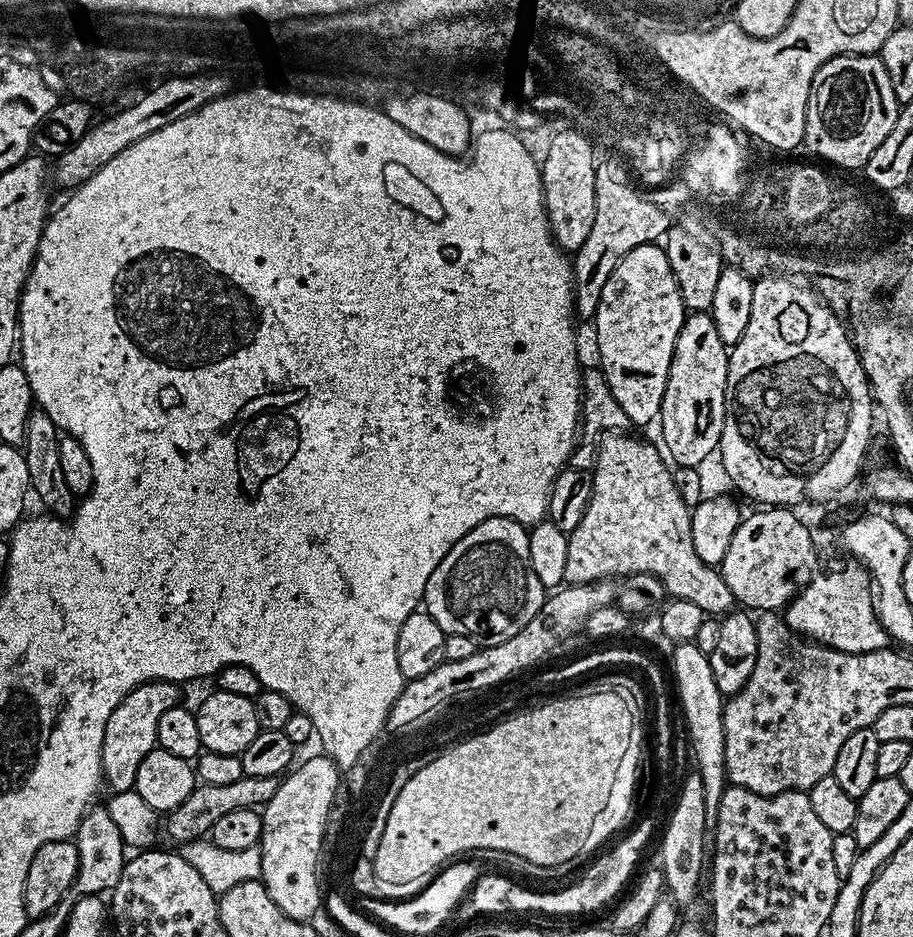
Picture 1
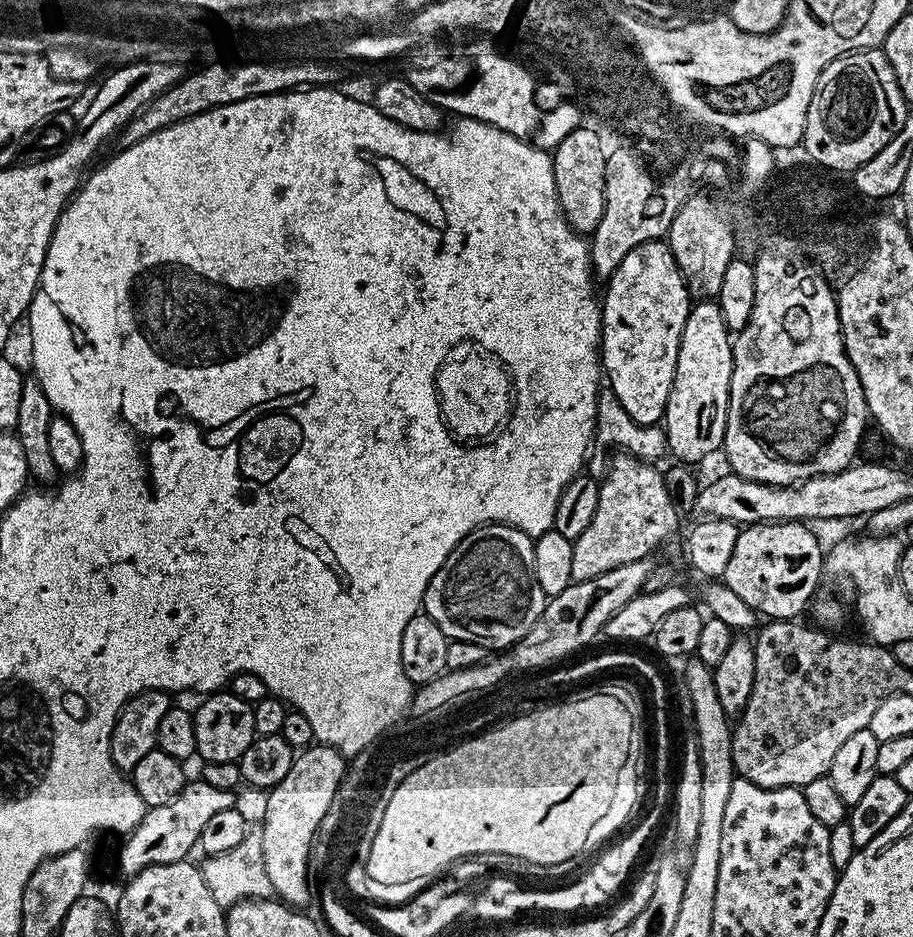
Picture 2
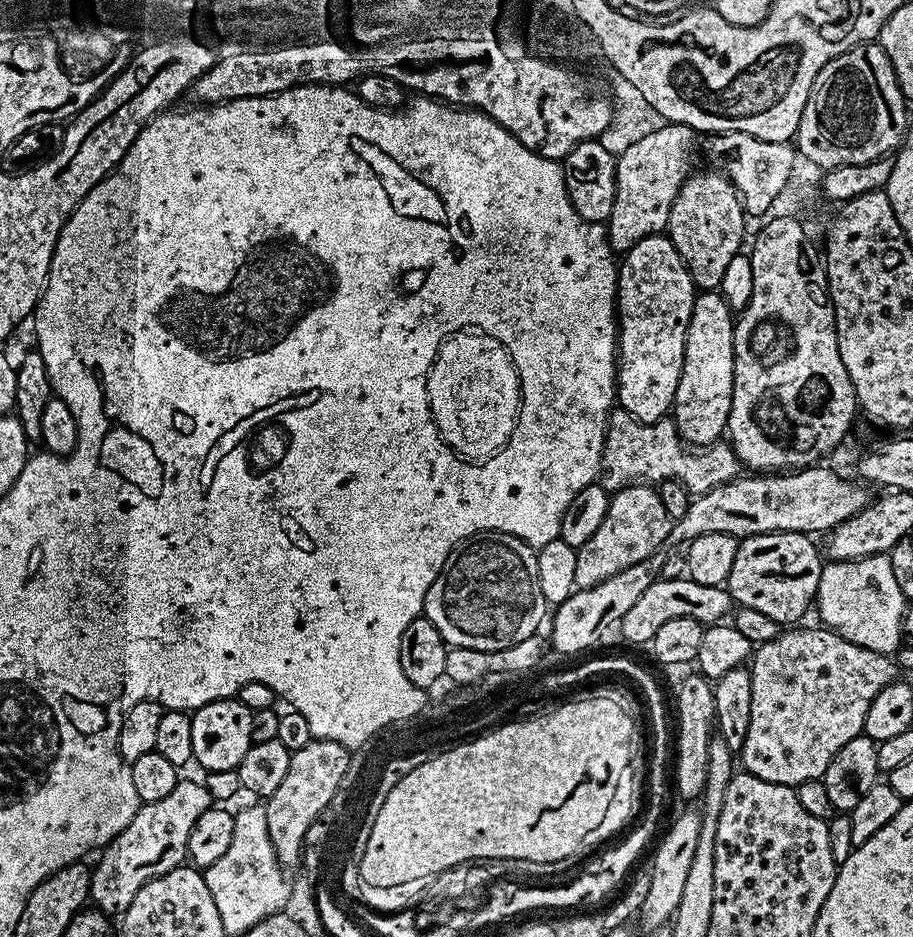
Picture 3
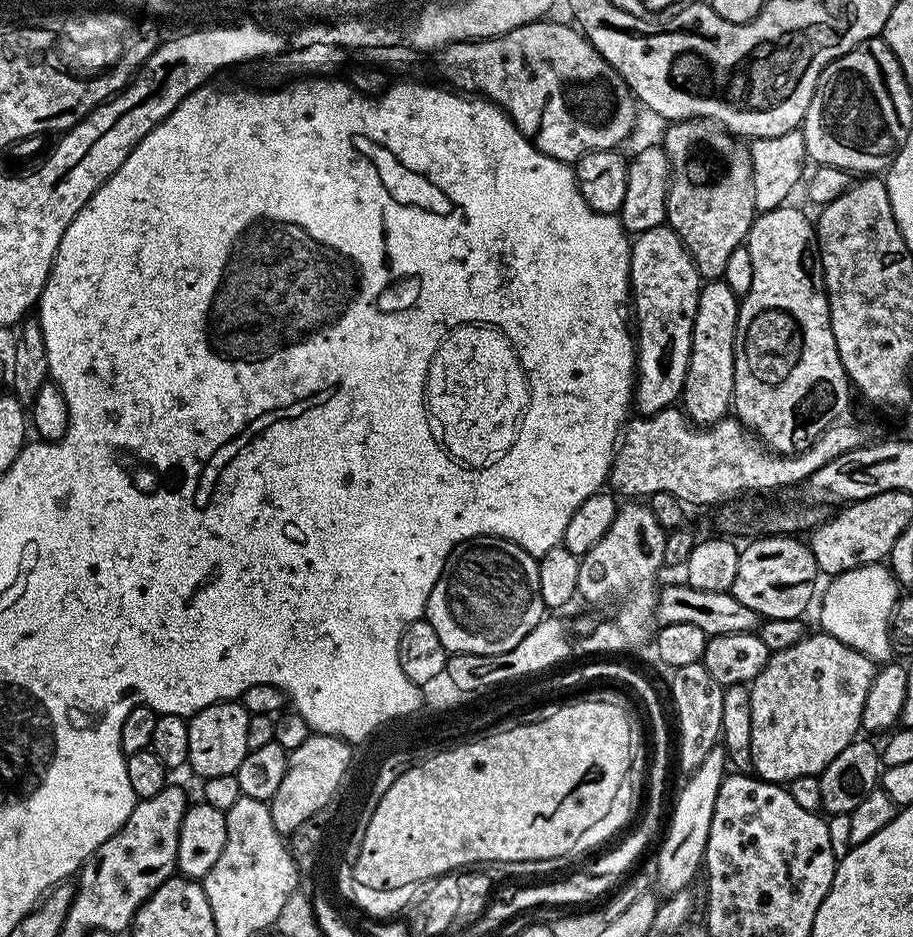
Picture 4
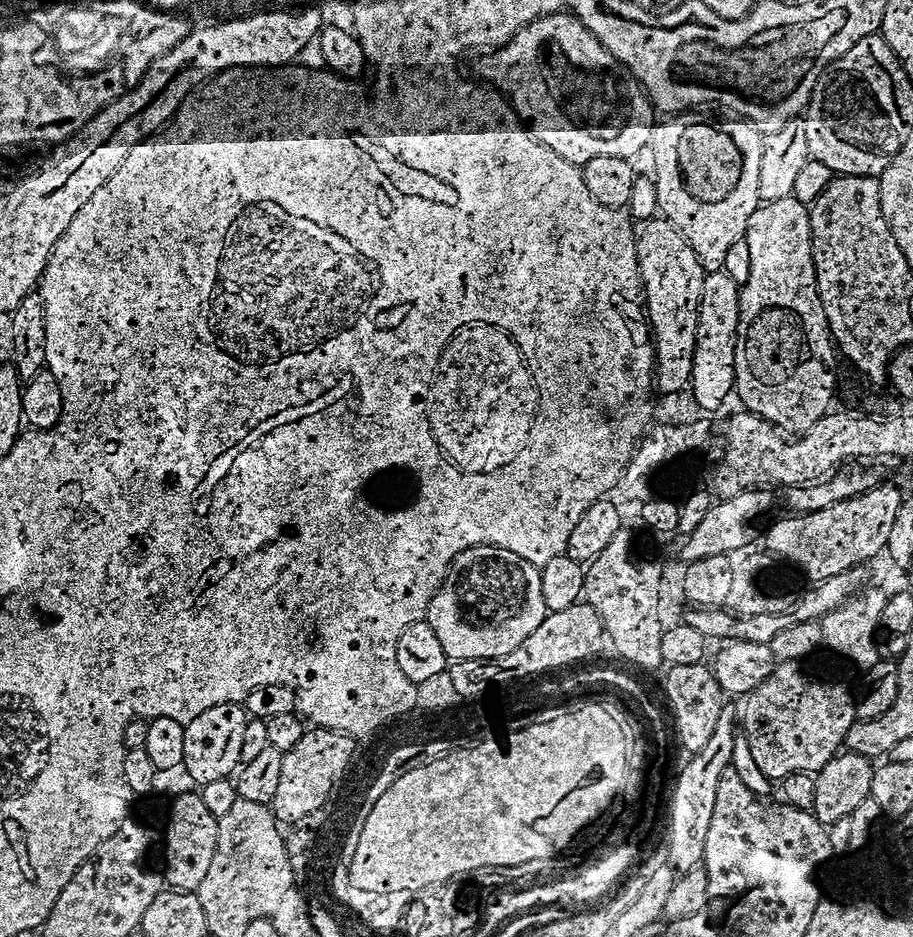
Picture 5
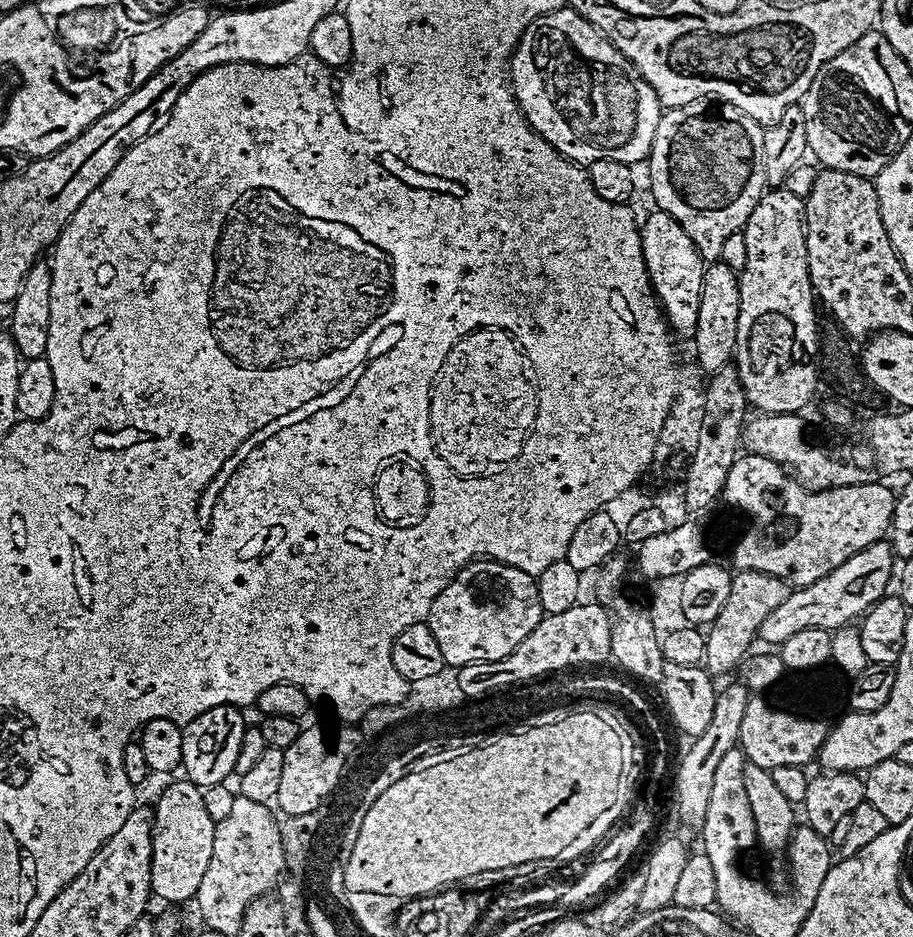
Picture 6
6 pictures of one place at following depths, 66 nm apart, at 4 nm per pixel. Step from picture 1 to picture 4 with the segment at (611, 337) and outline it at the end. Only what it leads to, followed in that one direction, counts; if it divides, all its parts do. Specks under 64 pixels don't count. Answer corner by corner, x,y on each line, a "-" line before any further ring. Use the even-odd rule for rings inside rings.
661,226
639,233
631,241
630,304
634,309
636,387
634,408
641,417
671,408
681,399
688,373
694,318
702,287
700,271
684,249
680,235

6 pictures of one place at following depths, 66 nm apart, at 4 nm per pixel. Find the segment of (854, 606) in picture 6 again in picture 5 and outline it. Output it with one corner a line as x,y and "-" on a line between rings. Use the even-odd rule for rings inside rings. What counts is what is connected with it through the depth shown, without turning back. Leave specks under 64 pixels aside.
865,565
852,567
849,571
842,571
832,578
819,581
812,589
804,591
799,595
791,612
767,612
766,614
754,614
750,616
737,616
731,611
718,608
698,608
695,606
687,607
682,613
682,621
688,626
693,626
705,639
716,640
715,642
727,642
730,640
762,642
768,644
775,634
781,630
786,630
796,621
819,620
827,613
833,612
838,606
842,605
850,597
864,590
869,585
869,569

